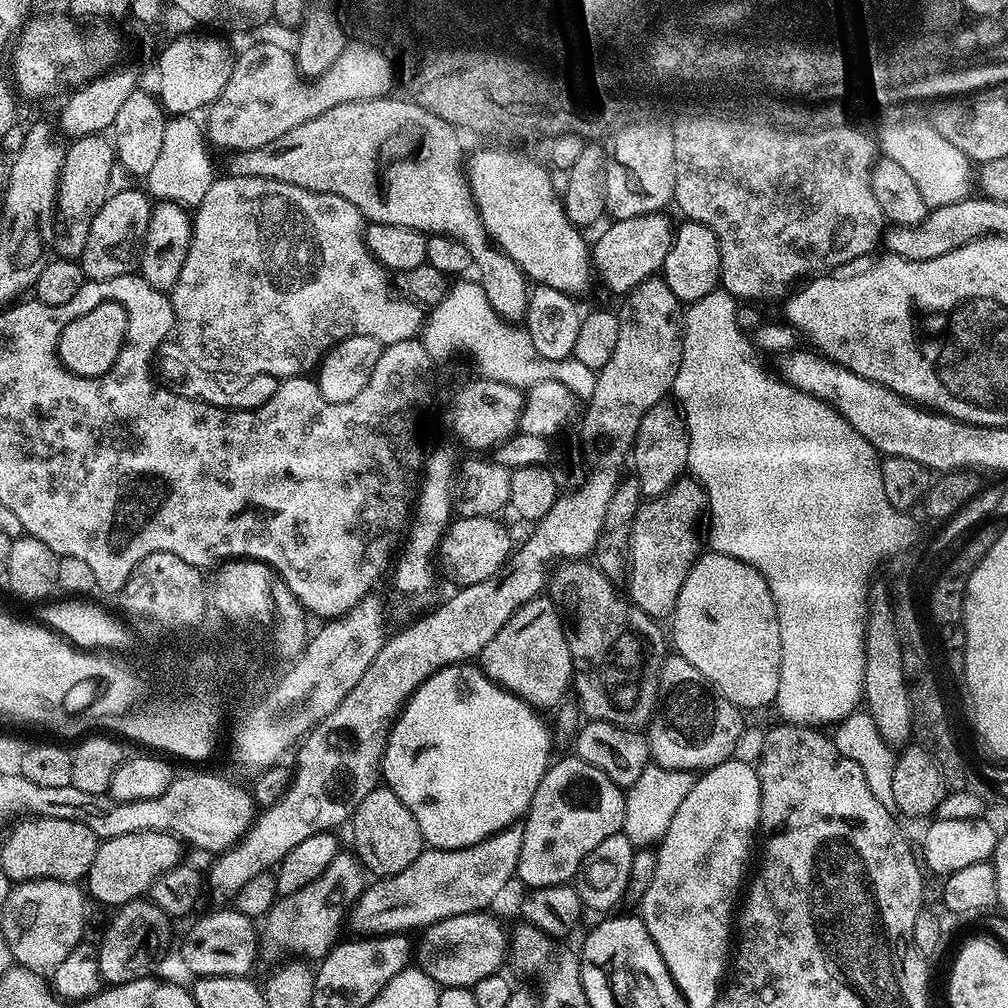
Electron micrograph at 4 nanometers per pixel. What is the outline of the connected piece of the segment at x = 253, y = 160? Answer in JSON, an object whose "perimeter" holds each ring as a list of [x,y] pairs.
{"perimeter":[[[377,98],[375,100],[351,100],[350,102],[342,102],[338,106],[334,106],[330,110],[320,112],[313,120],[304,120],[298,126],[294,126],[294,130],[290,130],[286,134],[282,134],[282,138],[274,138],[274,142],[270,142],[261,148],[255,148],[250,152],[239,153],[230,168],[231,173],[235,176],[261,176],[262,178],[270,178],[278,182],[286,182],[290,186],[302,186],[302,190],[310,190],[311,192],[325,192],[326,194],[334,194],[346,198],[353,206],[364,216],[365,221],[373,224],[389,224],[390,226],[406,226],[413,228],[425,234],[443,234],[452,238],[458,238],[466,250],[470,250],[472,255],[472,263],[475,271],[480,271],[478,282],[482,286],[482,290],[486,294],[486,298],[490,302],[490,306],[494,306],[497,314],[507,322],[523,321],[528,315],[530,281],[525,276],[524,271],[518,266],[518,262],[514,262],[514,258],[510,258],[501,252],[495,244],[492,243],[486,226],[480,217],[480,211],[476,208],[476,203],[472,198],[472,191],[468,186],[468,180],[465,171],[462,169],[462,156],[460,160],[460,140],[457,129],[447,124],[442,118],[436,117],[432,113],[428,113],[426,109],[412,102],[411,99],[405,100],[388,100],[389,98]]]}

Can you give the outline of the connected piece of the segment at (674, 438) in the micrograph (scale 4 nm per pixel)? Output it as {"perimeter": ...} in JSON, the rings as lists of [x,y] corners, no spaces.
{"perimeter":[[[661,402],[650,406],[638,426],[636,441],[632,447],[631,463],[636,463],[634,474],[640,479],[640,495],[653,498],[665,495],[689,471],[688,427],[677,405],[672,402]]]}

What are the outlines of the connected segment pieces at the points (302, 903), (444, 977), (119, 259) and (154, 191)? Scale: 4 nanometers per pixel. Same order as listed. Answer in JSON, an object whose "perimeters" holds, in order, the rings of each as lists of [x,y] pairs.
{"perimeters":[[[[342,850],[334,862],[330,862],[330,866],[326,866],[326,870],[322,870],[314,882],[310,882],[310,886],[302,886],[302,890],[294,890],[294,894],[277,899],[268,915],[263,917],[263,935],[265,932],[278,947],[286,948],[290,954],[297,954],[312,962],[323,960],[325,954],[341,939],[340,931],[344,924],[346,928],[350,910],[359,903],[360,896],[364,893],[364,876],[366,877],[366,869],[360,859],[351,851]]],[[[481,910],[478,912],[467,912],[451,916],[445,920],[440,920],[436,924],[431,924],[429,928],[423,929],[424,936],[418,940],[418,947],[414,956],[418,961],[418,966],[430,979],[440,988],[471,988],[472,985],[482,982],[482,978],[490,978],[501,971],[500,968],[510,956],[510,932],[506,927],[500,925],[500,920],[496,916],[491,916],[491,911]]],[[[117,189],[109,195],[90,224],[90,234],[78,260],[87,279],[105,281],[106,278],[129,275],[137,267],[153,207],[151,197],[143,189]]],[[[195,115],[177,116],[165,123],[162,154],[158,154],[153,169],[146,177],[147,191],[157,201],[174,200],[185,210],[195,209],[202,202],[202,198],[206,198],[206,190],[210,190],[214,179],[212,160],[208,157],[210,145],[206,139],[206,128],[196,119]]]]}

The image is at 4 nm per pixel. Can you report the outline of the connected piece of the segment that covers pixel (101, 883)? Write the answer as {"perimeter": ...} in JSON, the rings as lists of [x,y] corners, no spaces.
{"perimeter":[[[135,832],[100,840],[86,877],[87,895],[91,899],[93,896],[100,904],[112,904],[111,906],[141,899],[159,876],[181,863],[180,848],[182,849],[181,841],[168,832]]]}

